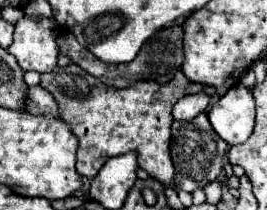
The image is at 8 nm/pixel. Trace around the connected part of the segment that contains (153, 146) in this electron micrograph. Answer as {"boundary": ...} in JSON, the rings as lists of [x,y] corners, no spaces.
{"boundary":[[[69,63],[67,67],[55,67],[51,73],[41,75],[43,89],[47,89],[57,105],[59,117],[71,125],[73,133],[79,139],[77,151],[77,171],[83,177],[93,179],[103,163],[117,153],[135,151],[137,165],[145,169],[151,177],[161,181],[165,187],[175,187],[175,169],[169,155],[169,137],[171,137],[171,109],[185,95],[189,85],[187,77],[179,71],[173,81],[159,85],[155,81],[137,81],[129,87],[115,89],[107,87],[97,77],[83,71],[79,65]]]}

